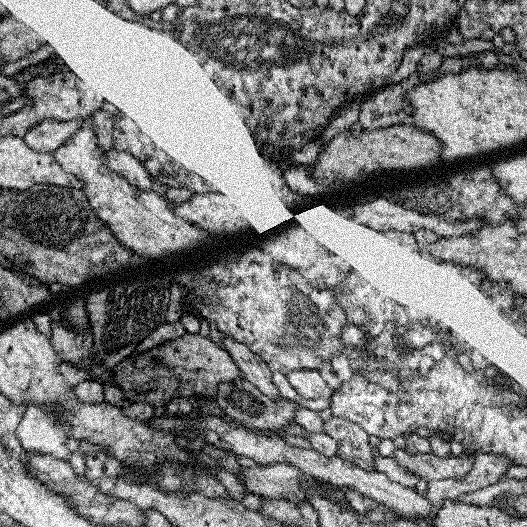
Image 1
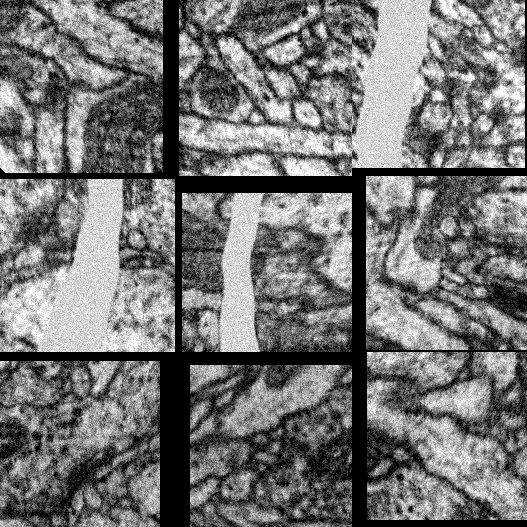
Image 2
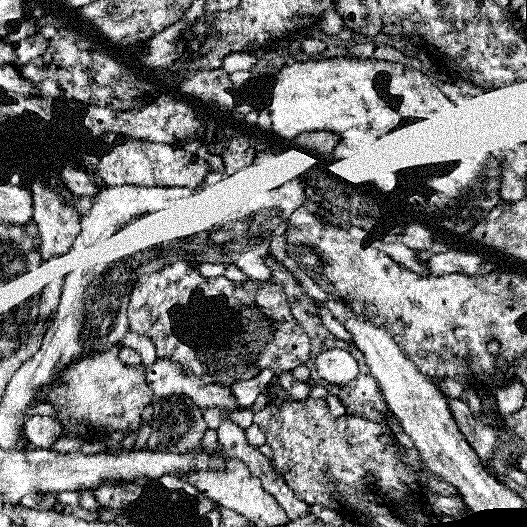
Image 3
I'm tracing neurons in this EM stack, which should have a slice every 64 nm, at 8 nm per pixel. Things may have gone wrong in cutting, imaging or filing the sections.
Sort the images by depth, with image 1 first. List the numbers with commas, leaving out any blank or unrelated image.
1, 2, 3

